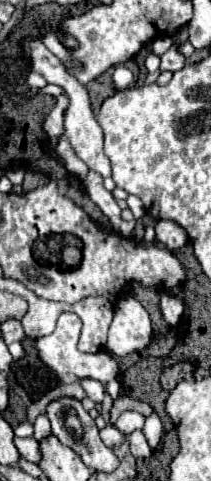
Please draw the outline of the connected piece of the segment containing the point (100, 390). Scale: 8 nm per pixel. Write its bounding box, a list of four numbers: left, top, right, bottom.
[81,378,105,404]

